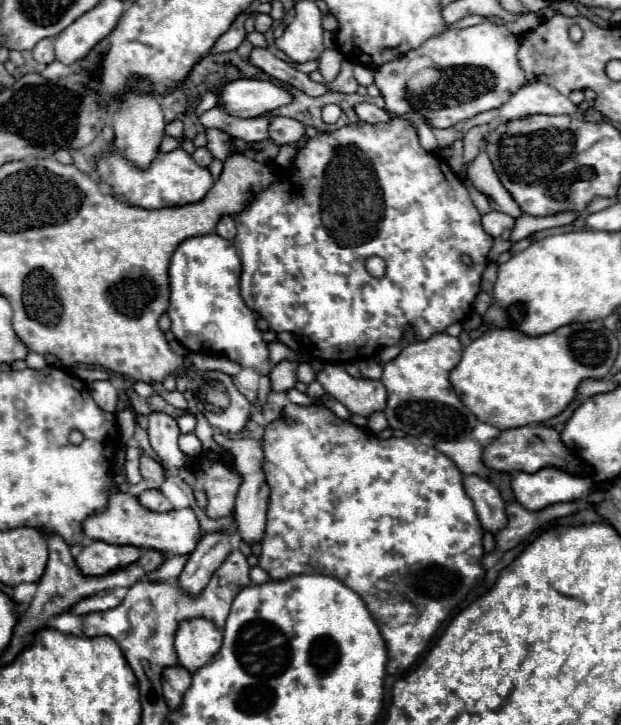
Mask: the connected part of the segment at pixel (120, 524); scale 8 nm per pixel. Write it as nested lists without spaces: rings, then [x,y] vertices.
[[[110,492],[106,510],[92,514],[82,522],[82,534],[90,540],[102,540],[108,544],[132,544],[138,548],[154,548],[166,556],[190,554],[200,540],[200,524],[192,508],[170,510],[170,512],[152,512],[144,508],[136,496],[130,492]]]

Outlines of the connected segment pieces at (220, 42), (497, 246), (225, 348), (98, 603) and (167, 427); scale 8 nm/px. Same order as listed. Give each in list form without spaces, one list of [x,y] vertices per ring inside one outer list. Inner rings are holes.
[[[246,12],[240,14],[240,16],[232,22],[232,26],[228,28],[228,32],[222,34],[222,36],[216,40],[214,52],[230,52],[230,50],[236,50],[236,48],[242,44],[242,40],[246,38],[244,20],[246,20]]]
[[[496,238],[496,240],[494,240],[494,246],[492,246],[490,254],[488,254],[490,262],[496,262],[496,258],[498,258],[502,252],[510,250],[510,246],[512,246],[512,242],[508,242],[508,240],[502,240],[502,238]]]
[[[216,232],[206,236],[186,238],[170,260],[170,306],[168,316],[172,320],[172,332],[176,340],[190,352],[214,352],[224,354],[242,368],[250,368],[258,374],[270,374],[272,362],[268,360],[268,346],[262,340],[262,332],[256,328],[252,310],[244,304],[238,278],[242,264],[232,242]]]
[[[114,594],[104,596],[104,598],[92,596],[92,598],[84,598],[78,604],[74,604],[68,614],[88,614],[88,612],[96,612],[96,610],[110,610],[110,608],[114,608],[118,604],[120,604],[120,600]]]
[[[152,412],[148,414],[148,436],[150,436],[150,444],[156,450],[156,454],[160,456],[162,464],[166,468],[182,468],[186,462],[186,456],[180,452],[178,448],[178,424],[172,416],[164,414],[164,412]]]

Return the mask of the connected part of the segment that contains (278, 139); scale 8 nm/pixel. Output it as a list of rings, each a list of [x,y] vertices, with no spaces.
[[[272,116],[268,126],[268,140],[282,146],[282,144],[294,144],[302,148],[308,138],[304,138],[304,124],[292,118],[284,116]]]

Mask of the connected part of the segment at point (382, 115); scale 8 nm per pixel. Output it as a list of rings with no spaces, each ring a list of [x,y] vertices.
[[[360,102],[360,104],[356,104],[354,112],[356,112],[356,116],[362,122],[368,122],[368,124],[378,124],[378,122],[388,122],[390,120],[390,114],[386,110],[382,110],[382,108],[378,108],[372,102]]]

